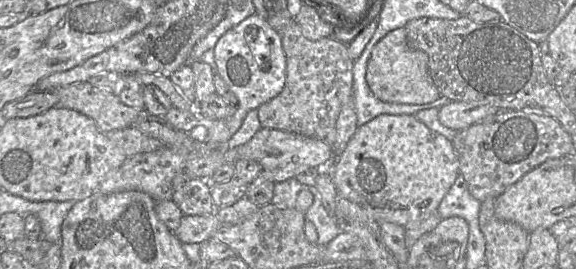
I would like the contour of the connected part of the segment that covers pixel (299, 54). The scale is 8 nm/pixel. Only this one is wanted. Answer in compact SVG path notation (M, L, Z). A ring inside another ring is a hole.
M295 19L277 27L286 56L286 84L283 91L258 108L258 116L263 128L271 128L314 137L332 146L336 140L336 122L345 104L353 99L354 60L349 56L348 45L334 37L319 40L306 38Z

